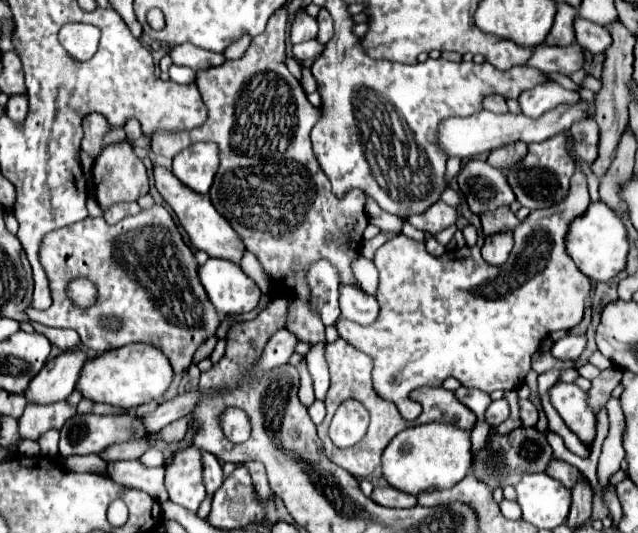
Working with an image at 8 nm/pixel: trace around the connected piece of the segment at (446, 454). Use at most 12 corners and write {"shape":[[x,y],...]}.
{"shape":[[451,423],[401,431],[385,481],[409,495],[471,469],[471,433]]}

